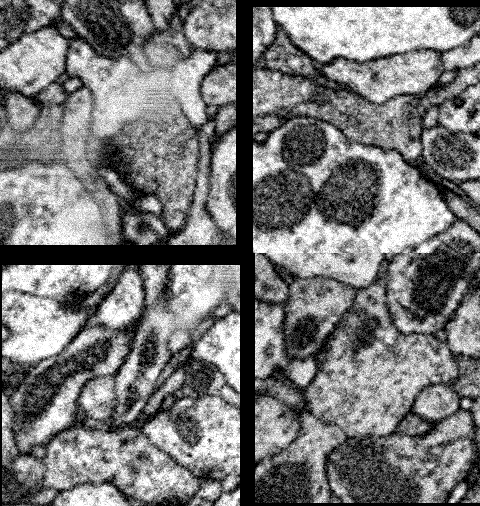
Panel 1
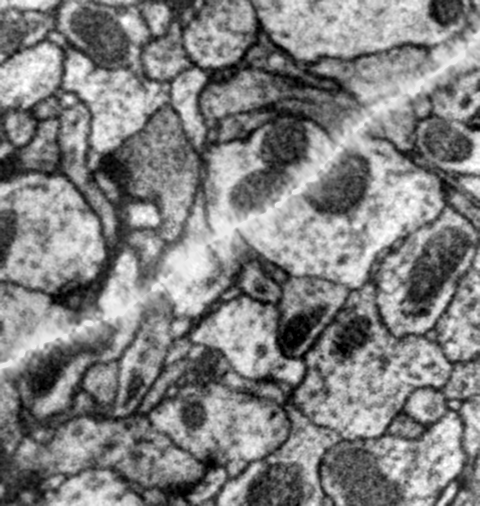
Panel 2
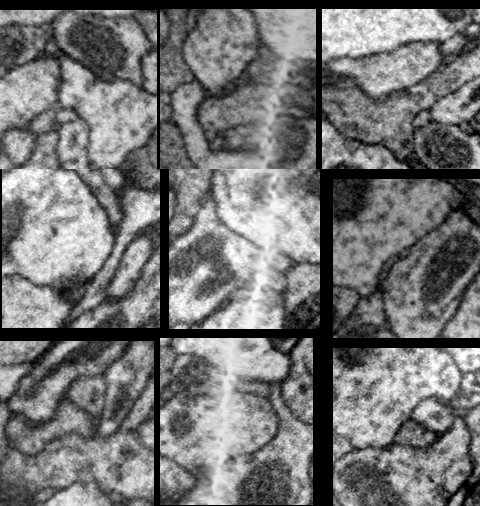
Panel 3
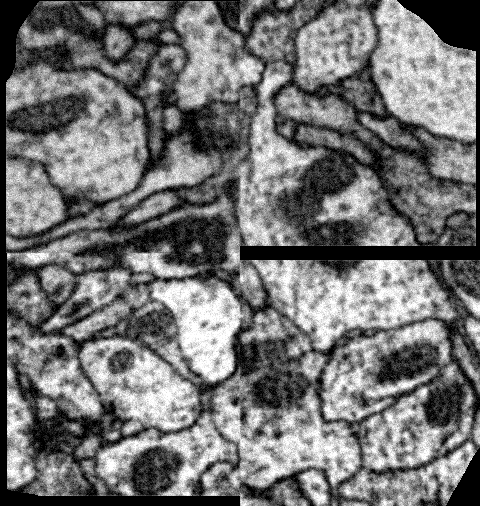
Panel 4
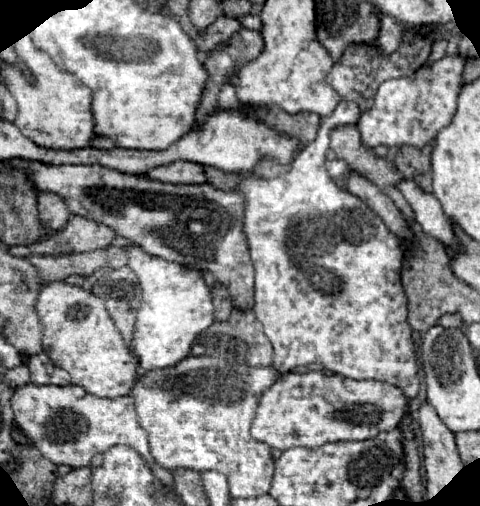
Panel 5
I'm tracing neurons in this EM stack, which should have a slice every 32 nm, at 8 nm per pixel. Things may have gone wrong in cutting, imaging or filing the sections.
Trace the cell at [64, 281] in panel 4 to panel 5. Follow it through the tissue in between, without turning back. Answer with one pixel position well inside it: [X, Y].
[51, 209]

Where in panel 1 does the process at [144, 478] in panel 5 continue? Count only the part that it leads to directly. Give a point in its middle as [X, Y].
[395, 486]

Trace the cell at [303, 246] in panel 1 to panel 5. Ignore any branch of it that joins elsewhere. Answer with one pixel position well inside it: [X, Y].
[327, 275]

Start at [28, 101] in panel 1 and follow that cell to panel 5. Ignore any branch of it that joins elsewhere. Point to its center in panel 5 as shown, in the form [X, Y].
[206, 8]

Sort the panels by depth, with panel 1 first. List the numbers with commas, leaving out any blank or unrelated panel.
1, 2, 3, 4, 5

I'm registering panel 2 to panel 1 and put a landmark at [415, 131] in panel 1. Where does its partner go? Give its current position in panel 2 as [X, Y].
[407, 120]

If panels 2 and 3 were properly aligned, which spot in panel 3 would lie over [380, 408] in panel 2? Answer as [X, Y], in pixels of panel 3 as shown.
[389, 416]

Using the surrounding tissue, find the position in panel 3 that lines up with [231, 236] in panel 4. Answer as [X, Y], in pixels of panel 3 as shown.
[226, 243]

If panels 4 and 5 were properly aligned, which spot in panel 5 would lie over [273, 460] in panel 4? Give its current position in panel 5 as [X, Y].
[190, 450]

